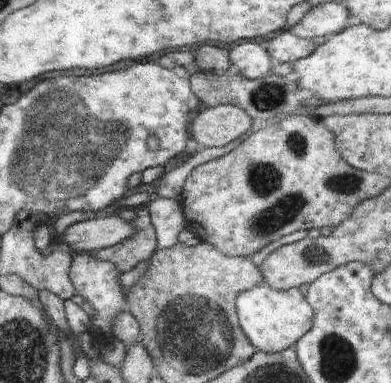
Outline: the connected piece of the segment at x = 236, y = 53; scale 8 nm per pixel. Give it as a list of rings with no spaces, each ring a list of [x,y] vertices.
[[[253,41],[233,45],[228,56],[231,65],[233,64],[239,69],[239,74],[250,80],[265,77],[271,73],[271,68],[275,66],[268,49],[253,43]]]

